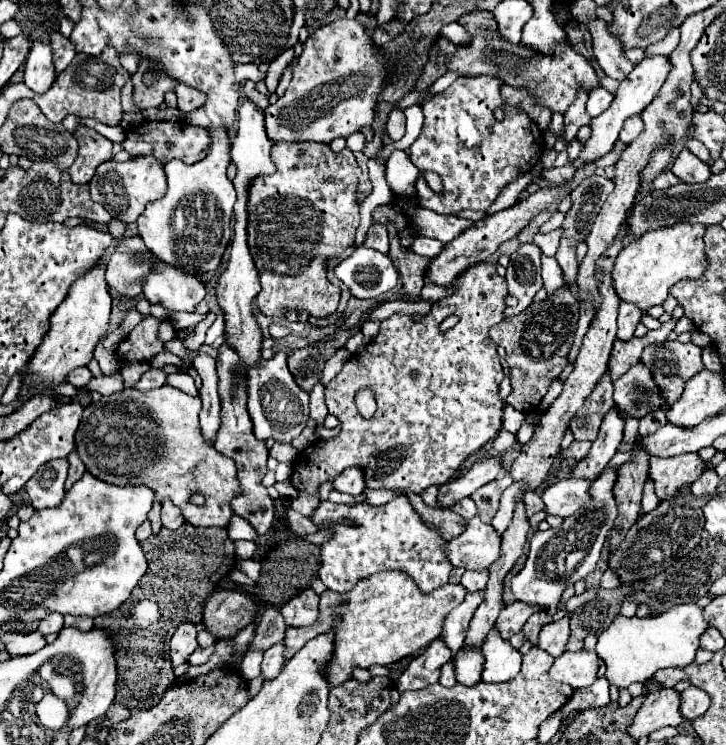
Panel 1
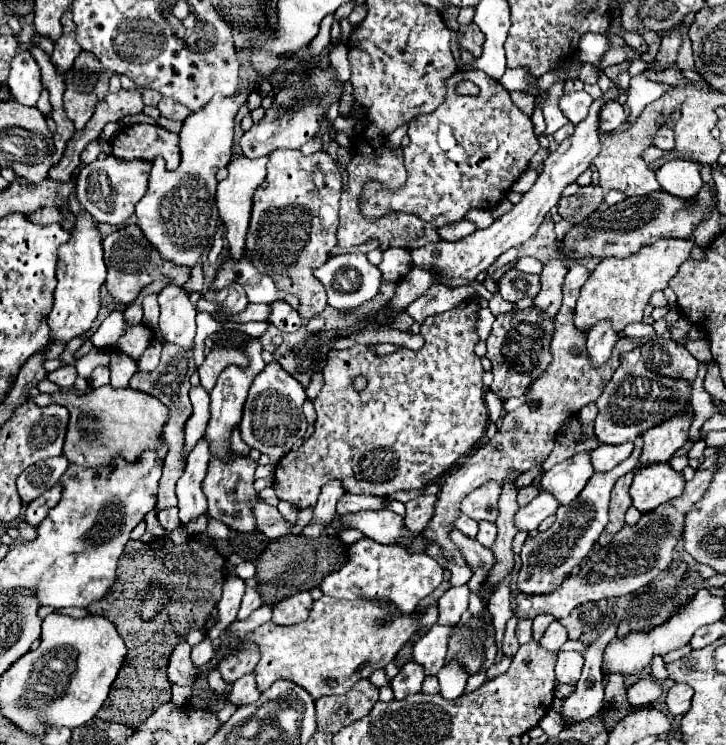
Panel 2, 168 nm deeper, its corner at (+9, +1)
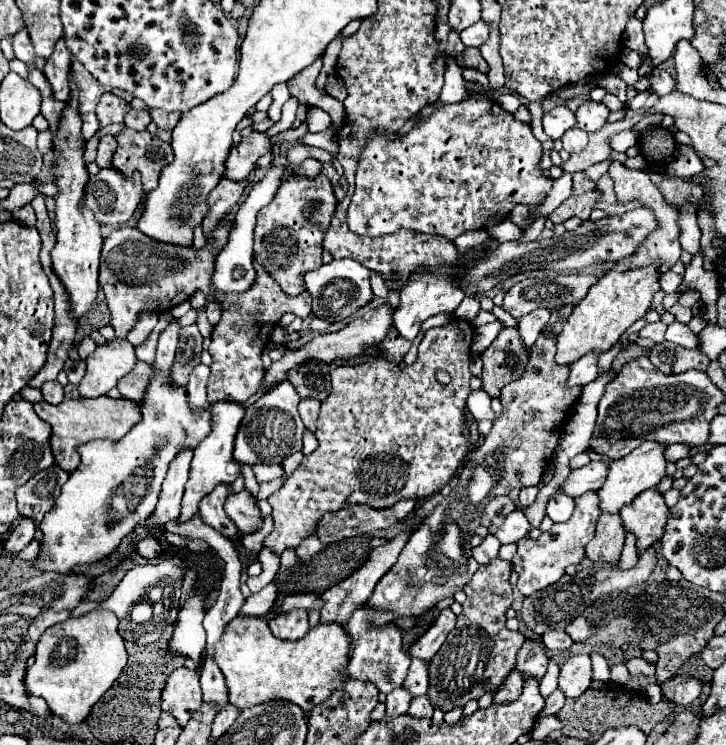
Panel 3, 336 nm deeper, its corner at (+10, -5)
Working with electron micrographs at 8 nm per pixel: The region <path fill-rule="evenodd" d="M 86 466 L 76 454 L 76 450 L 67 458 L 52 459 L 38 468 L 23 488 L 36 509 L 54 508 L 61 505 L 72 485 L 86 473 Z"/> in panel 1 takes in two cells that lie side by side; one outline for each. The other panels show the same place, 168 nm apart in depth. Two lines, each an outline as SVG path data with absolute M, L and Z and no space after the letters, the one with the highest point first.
M76 450L68 454L67 461L69 462L68 475L65 481L65 491L68 492L72 485L78 481L86 473L86 466L76 454Z
M67 458L52 459L38 468L23 488L36 509L54 508L61 505L66 496L65 481L68 475Z

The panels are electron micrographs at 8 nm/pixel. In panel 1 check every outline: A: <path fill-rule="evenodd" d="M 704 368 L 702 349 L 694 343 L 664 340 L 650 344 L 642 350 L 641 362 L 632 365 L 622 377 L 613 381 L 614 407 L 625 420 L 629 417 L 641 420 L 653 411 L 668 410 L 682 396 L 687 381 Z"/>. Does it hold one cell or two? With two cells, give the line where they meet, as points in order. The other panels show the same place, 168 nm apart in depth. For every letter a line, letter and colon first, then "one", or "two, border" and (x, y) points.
A: two, border (641, 361), (649, 370), (661, 391), (665, 400), (664, 408)

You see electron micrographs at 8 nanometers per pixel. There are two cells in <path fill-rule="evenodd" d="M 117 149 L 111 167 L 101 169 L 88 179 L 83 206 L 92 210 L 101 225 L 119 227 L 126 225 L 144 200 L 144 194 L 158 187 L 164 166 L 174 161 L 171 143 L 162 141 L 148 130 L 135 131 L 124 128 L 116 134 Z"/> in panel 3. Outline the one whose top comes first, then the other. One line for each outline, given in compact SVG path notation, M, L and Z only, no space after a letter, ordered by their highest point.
M124 128L116 134L117 149L111 167L125 177L141 174L144 193L155 190L164 166L174 161L171 143L162 141L148 130L135 131Z
M114 167L101 169L96 175L91 175L88 179L83 206L92 210L94 217L101 225L111 225L119 227L126 225L128 220L136 212L140 203L144 200L144 191L141 183L141 174L133 173L127 178Z

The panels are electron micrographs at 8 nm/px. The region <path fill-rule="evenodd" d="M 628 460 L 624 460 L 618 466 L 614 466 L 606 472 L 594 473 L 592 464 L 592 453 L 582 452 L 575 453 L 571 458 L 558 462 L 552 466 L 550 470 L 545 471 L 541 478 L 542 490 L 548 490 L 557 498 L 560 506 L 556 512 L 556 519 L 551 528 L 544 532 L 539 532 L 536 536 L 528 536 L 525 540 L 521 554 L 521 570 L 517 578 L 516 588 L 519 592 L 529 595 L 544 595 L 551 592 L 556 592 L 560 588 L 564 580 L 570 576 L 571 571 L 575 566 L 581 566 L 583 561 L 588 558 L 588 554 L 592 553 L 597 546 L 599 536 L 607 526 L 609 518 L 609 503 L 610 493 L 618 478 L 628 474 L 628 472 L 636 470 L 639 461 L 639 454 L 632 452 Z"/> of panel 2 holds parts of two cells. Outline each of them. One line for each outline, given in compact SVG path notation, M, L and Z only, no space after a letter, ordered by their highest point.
M575 453L542 473L540 484L542 490L551 492L560 505L567 505L577 499L593 473L592 453Z
M632 453L628 460L624 460L611 470L593 473L577 499L570 504L559 506L551 528L539 532L536 536L528 536L519 554L522 562L516 583L519 592L529 595L556 592L557 588L560 588L564 580L570 576L573 568L581 566L588 558L588 554L592 553L597 546L599 536L607 526L612 488L618 478L636 470L639 454Z

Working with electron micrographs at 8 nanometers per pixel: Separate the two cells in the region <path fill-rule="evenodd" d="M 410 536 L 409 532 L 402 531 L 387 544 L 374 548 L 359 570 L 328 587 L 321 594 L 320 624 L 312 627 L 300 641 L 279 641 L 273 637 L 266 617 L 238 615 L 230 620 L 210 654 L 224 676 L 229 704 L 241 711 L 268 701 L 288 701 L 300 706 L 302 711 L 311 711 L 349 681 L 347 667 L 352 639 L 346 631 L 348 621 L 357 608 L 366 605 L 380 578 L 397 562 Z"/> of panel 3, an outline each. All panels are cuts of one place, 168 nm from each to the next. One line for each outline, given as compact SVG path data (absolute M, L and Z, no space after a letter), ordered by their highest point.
M402 531L394 538L389 539L387 544L374 548L371 550L368 560L366 560L365 564L359 570L349 574L348 578L345 578L342 582L337 582L334 586L328 587L328 590L321 594L323 607L322 611L320 611L320 623L325 625L338 624L346 630L348 621L352 619L354 611L360 608L360 606L366 605L380 578L388 570L392 569L392 566L397 562L410 536L411 534L409 532Z
M236 616L228 622L210 654L212 661L217 664L217 669L220 669L224 676L228 702L238 711L268 701L288 701L300 706L302 711L311 711L314 706L328 700L334 691L344 685L344 682L349 681L347 667L350 657L349 644L352 639L345 628L338 624L320 623L315 628L312 627L300 641L279 641L271 634L267 621L266 617Z

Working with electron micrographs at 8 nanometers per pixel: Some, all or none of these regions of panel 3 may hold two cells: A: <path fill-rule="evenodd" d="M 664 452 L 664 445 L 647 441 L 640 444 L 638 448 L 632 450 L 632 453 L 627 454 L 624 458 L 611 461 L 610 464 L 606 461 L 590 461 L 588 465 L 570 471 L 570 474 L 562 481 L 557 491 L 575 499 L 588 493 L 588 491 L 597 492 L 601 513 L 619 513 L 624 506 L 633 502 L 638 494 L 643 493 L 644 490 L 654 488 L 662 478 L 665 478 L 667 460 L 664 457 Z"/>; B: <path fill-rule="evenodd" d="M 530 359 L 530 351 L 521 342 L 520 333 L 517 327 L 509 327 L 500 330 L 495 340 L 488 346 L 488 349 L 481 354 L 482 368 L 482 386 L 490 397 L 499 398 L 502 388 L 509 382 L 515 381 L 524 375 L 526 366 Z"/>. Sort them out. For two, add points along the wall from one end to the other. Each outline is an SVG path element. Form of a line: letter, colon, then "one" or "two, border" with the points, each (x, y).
A: two, border (609, 464), (606, 477), (597, 491)
B: one

